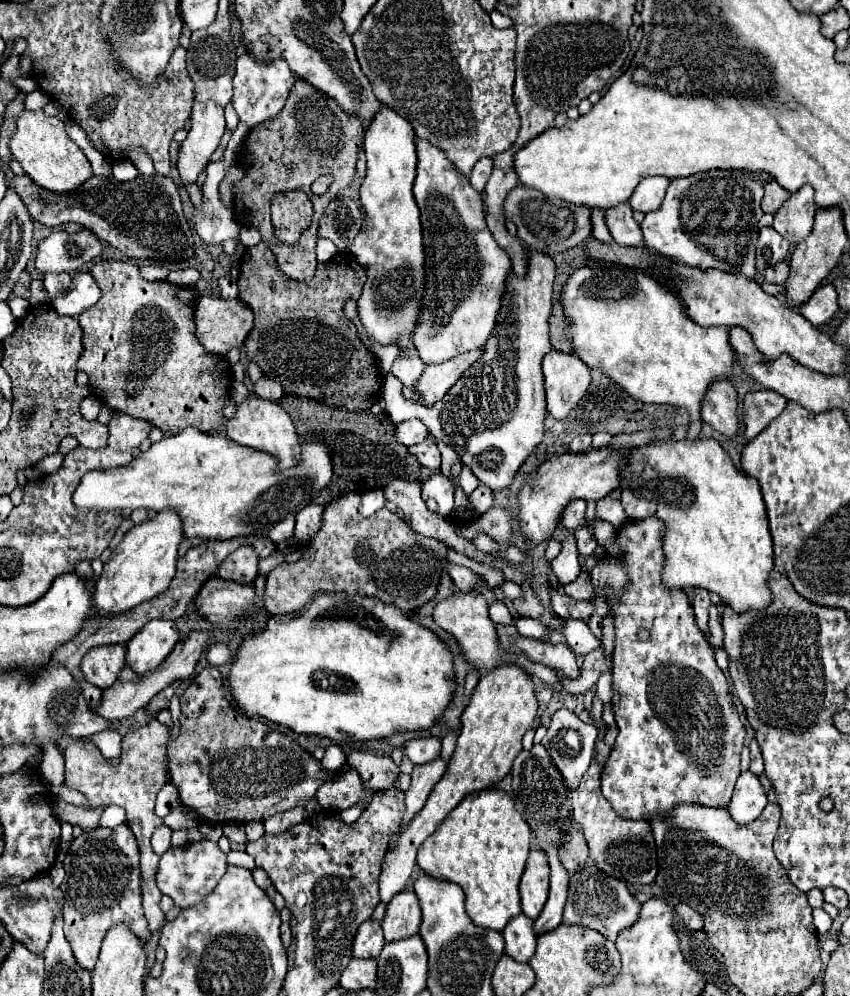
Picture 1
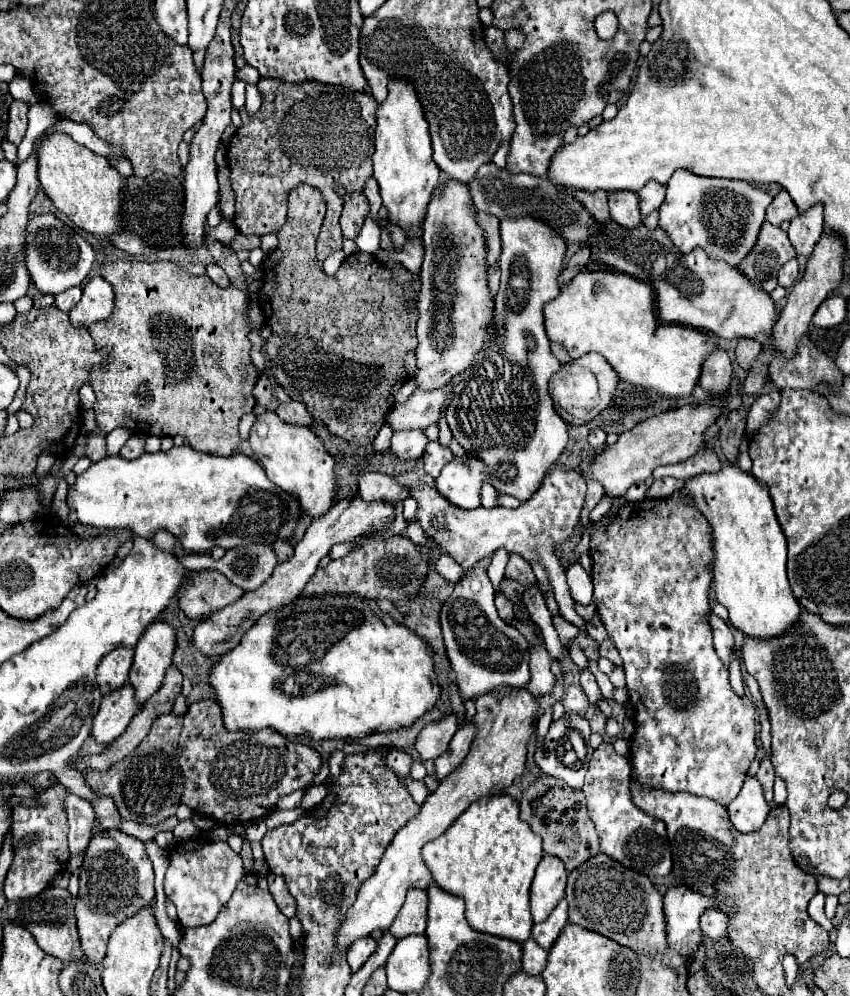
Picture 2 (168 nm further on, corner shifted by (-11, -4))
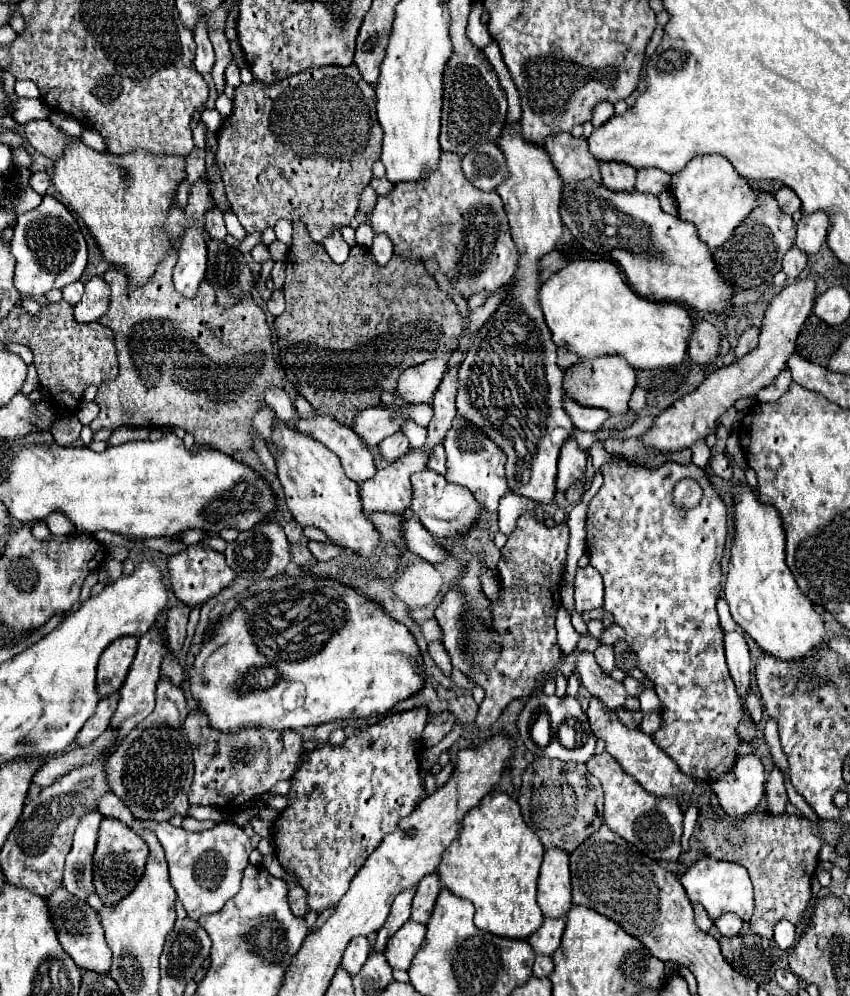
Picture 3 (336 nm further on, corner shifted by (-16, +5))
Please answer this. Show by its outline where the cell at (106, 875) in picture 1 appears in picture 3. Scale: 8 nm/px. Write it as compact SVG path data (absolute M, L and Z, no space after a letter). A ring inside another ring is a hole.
M102 819L98 831L98 843L94 851L94 887L100 901L106 907L116 905L128 895L128 891L136 887L136 883L144 875L146 859L148 859L146 843L126 823L118 819Z

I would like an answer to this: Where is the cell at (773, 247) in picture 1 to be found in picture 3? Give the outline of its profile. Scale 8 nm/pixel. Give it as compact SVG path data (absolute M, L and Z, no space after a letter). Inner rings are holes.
M760 193L760 201L760 207L756 207L756 211L752 211L752 215L738 227L728 245L714 253L716 263L724 267L724 275L728 275L728 279L732 279L732 283L736 283L740 289L770 283L772 277L782 269L782 257L796 239L796 223L790 215L780 211L776 199L770 193Z

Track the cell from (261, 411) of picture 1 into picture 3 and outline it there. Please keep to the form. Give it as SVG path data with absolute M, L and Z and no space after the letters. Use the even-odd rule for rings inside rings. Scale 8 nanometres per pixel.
M282 421L272 429L270 441L276 449L276 469L284 487L286 505L294 519L300 525L314 525L322 529L332 543L344 545L362 557L370 557L378 547L378 533L364 515L360 507L358 485L346 477L338 455L320 441Z

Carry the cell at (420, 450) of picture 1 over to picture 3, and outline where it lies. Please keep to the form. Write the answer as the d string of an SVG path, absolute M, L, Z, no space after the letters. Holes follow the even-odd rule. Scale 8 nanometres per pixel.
M442 443L432 449L432 455L428 459L428 469L444 475L444 471L446 471L446 453L444 453L444 445Z

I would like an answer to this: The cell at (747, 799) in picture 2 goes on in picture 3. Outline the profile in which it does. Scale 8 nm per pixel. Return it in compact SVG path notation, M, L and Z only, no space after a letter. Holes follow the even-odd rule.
M740 755L736 767L718 783L710 783L718 797L722 811L730 817L744 817L752 813L764 797L766 773L756 755Z

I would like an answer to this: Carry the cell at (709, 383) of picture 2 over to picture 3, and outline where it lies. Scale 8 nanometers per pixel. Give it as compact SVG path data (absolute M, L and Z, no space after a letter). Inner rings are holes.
M708 321L696 323L696 335L692 335L692 343L688 345L688 355L694 363L710 363L720 355L722 333L710 325Z

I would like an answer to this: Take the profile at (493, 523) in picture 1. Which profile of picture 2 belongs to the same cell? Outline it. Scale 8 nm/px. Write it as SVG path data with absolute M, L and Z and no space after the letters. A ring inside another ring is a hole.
M565 466L553 468L543 480L543 486L537 490L537 494L527 502L523 502L517 510L509 510L503 506L497 508L479 506L475 510L455 508L455 504L439 496L439 490L435 486L423 482L411 486L411 498L417 500L415 522L463 568L471 568L481 558L491 556L499 548L507 548L507 552L517 552L529 562L539 560L549 572L561 616L567 622L575 624L579 630L585 630L587 622L575 610L575 602L569 596L569 588L565 582L565 570L555 554L555 546L563 544L579 524L579 512L585 500L585 480L577 470Z

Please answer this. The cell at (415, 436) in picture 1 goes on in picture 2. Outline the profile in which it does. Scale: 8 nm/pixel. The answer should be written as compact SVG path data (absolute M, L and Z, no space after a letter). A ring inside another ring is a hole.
M401 430L391 438L391 452L401 460L417 460L423 456L429 438L423 430Z

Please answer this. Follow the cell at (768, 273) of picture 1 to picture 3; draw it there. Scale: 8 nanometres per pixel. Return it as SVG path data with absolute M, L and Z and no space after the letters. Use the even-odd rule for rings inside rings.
M792 247L792 249L784 255L784 259L782 259L782 271L788 275L788 279L796 279L796 277L804 271L806 259L808 259L806 253L800 251L798 247Z

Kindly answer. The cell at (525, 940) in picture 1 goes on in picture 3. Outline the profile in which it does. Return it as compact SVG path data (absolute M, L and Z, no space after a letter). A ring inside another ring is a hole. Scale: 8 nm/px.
M536 955L536 963L534 963L534 975L536 977L548 977L552 971L552 957L548 955Z

